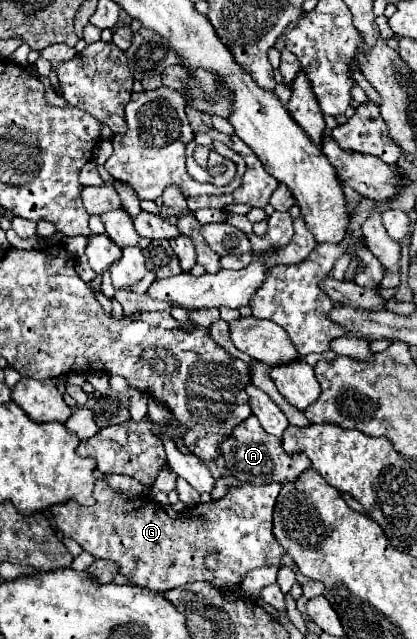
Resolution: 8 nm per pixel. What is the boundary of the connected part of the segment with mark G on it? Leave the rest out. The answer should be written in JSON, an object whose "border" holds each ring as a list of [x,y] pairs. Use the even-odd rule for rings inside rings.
{"border":[[[97,480],[97,502],[93,506],[59,504],[59,508],[51,508],[51,516],[65,538],[73,538],[95,558],[115,562],[133,586],[163,594],[177,586],[205,580],[217,588],[225,588],[241,584],[243,576],[253,568],[267,564],[281,566],[285,552],[275,544],[275,536],[271,536],[271,516],[279,490],[281,484],[241,484],[241,488],[231,490],[225,498],[187,508],[171,520],[157,502],[149,498],[123,500],[105,480]],[[211,552],[219,556],[215,570],[209,570],[203,562]]]}

